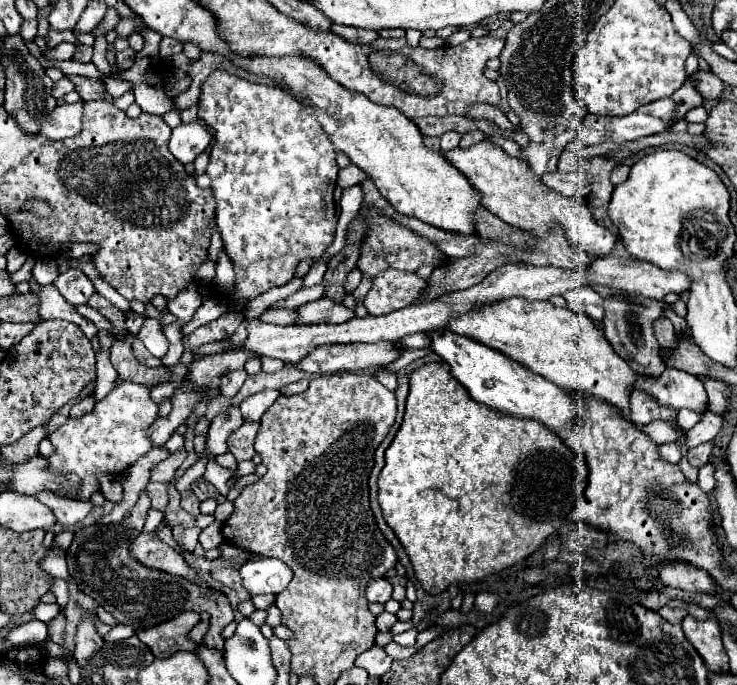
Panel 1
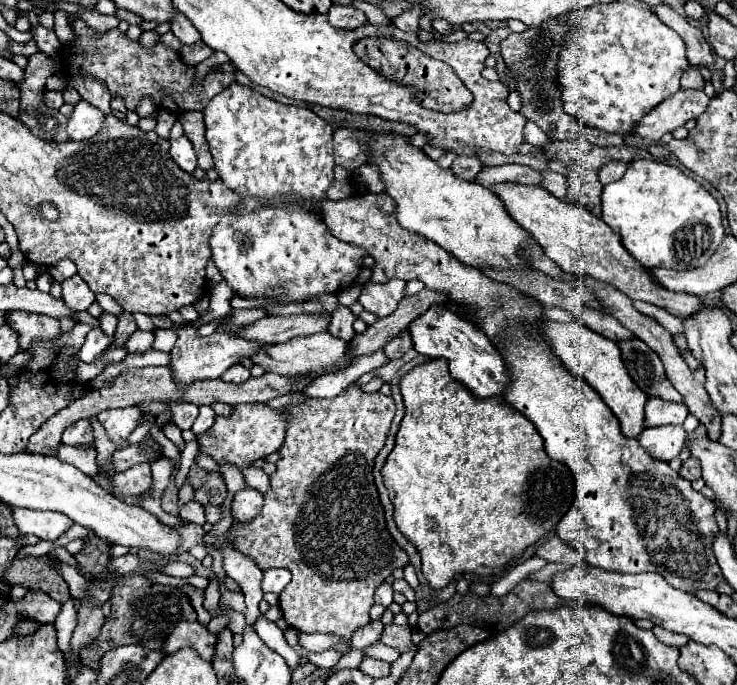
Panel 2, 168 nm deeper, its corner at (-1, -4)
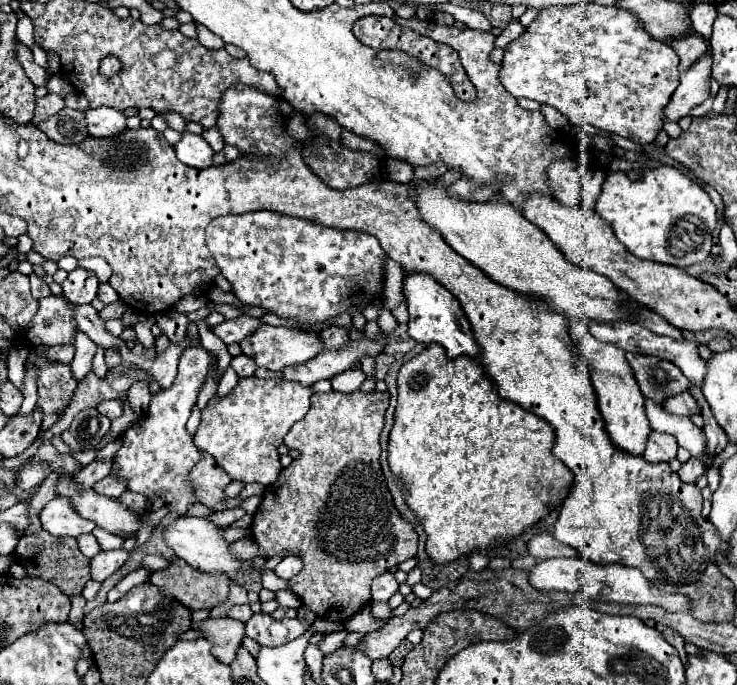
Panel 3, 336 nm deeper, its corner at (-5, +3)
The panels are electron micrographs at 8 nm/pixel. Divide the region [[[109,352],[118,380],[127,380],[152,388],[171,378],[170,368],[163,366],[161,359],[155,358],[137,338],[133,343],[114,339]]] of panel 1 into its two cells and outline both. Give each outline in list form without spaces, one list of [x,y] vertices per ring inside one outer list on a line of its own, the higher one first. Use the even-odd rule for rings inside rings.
[[[114,339],[109,349],[110,361],[116,369],[118,380],[127,380],[148,387],[154,387],[170,380],[169,367],[159,366],[155,369],[139,363],[132,353],[132,344],[126,340]]]
[[[135,338],[131,344],[133,350],[132,353],[135,356],[134,358],[137,359],[139,363],[142,363],[142,365],[146,365],[152,369],[163,366],[161,359],[155,358],[148,349],[146,349],[146,346],[141,340]]]

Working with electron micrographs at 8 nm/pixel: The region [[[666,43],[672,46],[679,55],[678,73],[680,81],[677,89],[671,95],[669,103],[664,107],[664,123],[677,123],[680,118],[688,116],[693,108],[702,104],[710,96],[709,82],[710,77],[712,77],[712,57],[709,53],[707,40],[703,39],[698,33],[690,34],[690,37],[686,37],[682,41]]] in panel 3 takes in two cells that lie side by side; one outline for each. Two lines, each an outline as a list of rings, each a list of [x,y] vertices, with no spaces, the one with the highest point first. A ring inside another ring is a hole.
[[[698,33],[690,34],[690,37],[686,37],[682,41],[670,41],[666,43],[672,46],[679,55],[679,74],[689,72],[691,67],[709,52],[707,40],[703,39]]]
[[[708,52],[700,58],[691,70],[679,74],[677,89],[664,107],[664,123],[679,122],[689,112],[710,96],[710,77],[712,77],[712,57]]]

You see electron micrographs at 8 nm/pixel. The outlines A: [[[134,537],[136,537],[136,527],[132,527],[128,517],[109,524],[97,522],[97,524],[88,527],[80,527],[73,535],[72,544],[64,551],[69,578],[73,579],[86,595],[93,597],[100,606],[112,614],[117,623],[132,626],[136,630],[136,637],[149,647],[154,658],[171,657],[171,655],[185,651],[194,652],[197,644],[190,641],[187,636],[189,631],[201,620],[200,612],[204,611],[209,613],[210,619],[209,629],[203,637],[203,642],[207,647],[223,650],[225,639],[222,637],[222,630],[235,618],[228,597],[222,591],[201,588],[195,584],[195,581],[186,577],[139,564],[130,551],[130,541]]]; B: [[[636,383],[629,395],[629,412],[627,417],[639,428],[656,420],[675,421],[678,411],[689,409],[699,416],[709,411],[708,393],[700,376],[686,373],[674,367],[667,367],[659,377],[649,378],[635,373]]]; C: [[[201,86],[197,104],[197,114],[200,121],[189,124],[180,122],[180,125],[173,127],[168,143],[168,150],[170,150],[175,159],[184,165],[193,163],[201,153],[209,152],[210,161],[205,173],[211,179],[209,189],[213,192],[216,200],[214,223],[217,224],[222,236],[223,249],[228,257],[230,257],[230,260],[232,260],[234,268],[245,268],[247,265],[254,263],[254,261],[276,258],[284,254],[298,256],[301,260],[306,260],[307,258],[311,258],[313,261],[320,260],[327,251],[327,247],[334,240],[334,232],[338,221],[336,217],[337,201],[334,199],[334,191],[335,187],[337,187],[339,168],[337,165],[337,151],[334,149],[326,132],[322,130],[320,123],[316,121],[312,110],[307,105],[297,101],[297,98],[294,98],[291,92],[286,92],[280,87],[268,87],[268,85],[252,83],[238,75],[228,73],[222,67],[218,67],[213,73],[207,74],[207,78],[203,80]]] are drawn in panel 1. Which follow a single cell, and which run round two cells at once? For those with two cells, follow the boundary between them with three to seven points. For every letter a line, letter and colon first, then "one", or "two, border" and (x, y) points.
A: two, border (198, 614), (194, 610), (183, 610), (160, 623), (136, 631)
B: two, border (633, 390), (643, 390), (663, 406), (674, 408), (677, 411)
C: two, border (200, 120), (211, 132), (211, 143), (208, 150)

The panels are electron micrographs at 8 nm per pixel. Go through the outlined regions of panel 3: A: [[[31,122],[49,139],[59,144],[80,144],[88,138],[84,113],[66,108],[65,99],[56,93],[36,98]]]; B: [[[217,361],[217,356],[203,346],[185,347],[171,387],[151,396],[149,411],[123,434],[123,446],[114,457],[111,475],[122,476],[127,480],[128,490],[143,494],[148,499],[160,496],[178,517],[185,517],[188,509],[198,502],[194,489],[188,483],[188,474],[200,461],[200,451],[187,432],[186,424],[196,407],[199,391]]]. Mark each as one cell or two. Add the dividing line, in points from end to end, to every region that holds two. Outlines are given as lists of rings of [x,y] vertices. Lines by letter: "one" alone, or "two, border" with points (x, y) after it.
A: two, border (66, 108), (48, 115), (36, 124)
B: one

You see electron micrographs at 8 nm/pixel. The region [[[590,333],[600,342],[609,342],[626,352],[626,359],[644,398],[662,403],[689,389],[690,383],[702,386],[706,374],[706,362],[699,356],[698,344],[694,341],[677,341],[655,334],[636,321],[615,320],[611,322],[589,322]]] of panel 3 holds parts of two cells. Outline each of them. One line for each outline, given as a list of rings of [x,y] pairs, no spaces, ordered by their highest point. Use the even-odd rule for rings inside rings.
[[[592,320],[589,322],[590,333],[600,342],[609,342],[622,348],[624,352],[641,352],[653,356],[659,356],[664,360],[670,360],[689,382],[696,386],[702,386],[704,376],[706,374],[706,362],[699,356],[697,351],[698,344],[694,341],[677,341],[673,338],[655,334],[651,330],[647,330],[640,326],[636,321],[615,320],[611,322],[599,322]]]
[[[626,352],[626,359],[644,398],[662,403],[689,389],[690,382],[670,360],[641,352]]]

